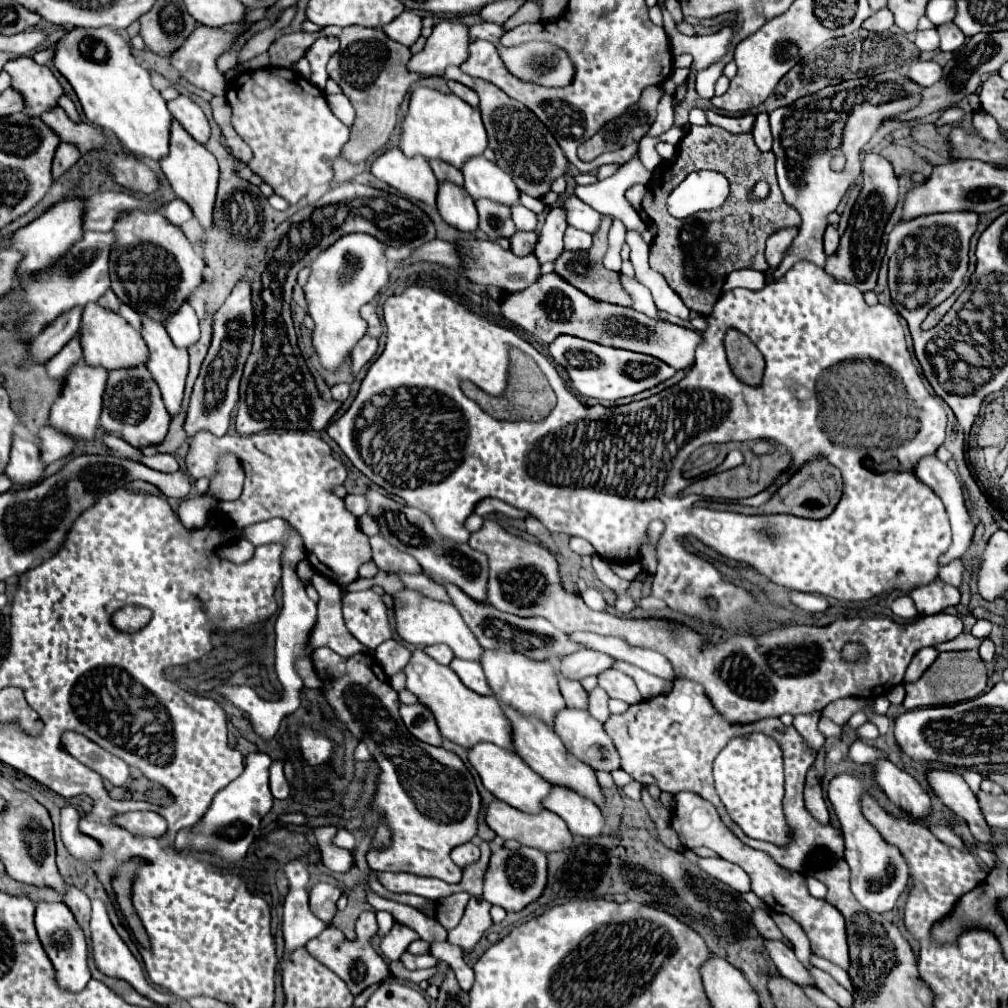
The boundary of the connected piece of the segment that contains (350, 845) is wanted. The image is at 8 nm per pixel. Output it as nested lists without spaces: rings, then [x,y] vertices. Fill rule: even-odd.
[[[338,829],[338,835],[334,837],[334,843],[336,843],[338,847],[346,847],[346,849],[350,849],[350,851],[356,847],[354,835],[352,835],[350,831],[346,831],[346,829]]]

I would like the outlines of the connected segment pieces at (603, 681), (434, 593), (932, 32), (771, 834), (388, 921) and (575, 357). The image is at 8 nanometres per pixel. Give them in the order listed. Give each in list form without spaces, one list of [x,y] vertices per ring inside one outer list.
[[[608,669],[604,673],[598,675],[598,685],[614,699],[622,699],[626,703],[638,703],[642,701],[642,695],[634,683],[632,677],[628,677],[626,673],[618,671],[618,669]]]
[[[398,573],[400,581],[404,583],[404,587],[410,587],[410,589],[418,589],[422,595],[426,597],[432,597],[432,599],[438,599],[438,601],[450,601],[446,591],[436,585],[434,581],[430,581],[426,575],[422,573],[414,573],[414,575],[408,575],[408,573]]]
[[[928,29],[928,31],[918,31],[916,33],[916,47],[920,51],[938,51],[940,45],[940,37],[936,33],[936,29]]]
[[[762,733],[732,739],[714,761],[714,781],[716,791],[722,803],[726,805],[730,817],[742,827],[742,831],[748,837],[770,841],[776,845],[786,845],[790,841],[790,831],[782,811],[784,797],[782,751],[774,739]]]
[[[378,911],[378,913],[376,913],[376,919],[378,919],[378,937],[388,935],[388,931],[390,931],[392,925],[394,925],[392,915],[390,915],[390,913],[384,913],[384,911]]]
[[[558,335],[556,341],[548,345],[548,349],[552,359],[568,371],[568,377],[572,379],[574,389],[580,395],[594,397],[594,399],[616,401],[620,397],[630,397],[670,379],[676,373],[674,367],[670,367],[668,363],[660,359],[654,359],[652,355],[604,347],[600,343],[592,343],[592,341],[570,337],[570,335]]]

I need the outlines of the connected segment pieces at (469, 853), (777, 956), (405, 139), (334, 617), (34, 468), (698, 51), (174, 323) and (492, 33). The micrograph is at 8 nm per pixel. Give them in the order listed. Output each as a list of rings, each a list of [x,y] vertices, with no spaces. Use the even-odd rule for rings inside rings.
[[[474,841],[470,843],[464,843],[464,845],[458,845],[452,853],[450,853],[452,861],[458,865],[458,867],[468,867],[472,863],[476,863],[480,859],[480,849],[478,845],[474,845]]]
[[[766,941],[766,949],[772,957],[772,961],[776,963],[778,971],[782,973],[782,977],[794,981],[800,987],[810,987],[810,989],[818,989],[814,985],[814,981],[810,981],[810,971],[806,967],[802,967],[802,963],[796,959],[794,951],[788,949],[784,943],[780,941]]]
[[[416,87],[410,95],[410,107],[404,117],[404,131],[400,139],[400,151],[406,157],[422,155],[430,159],[442,159],[456,169],[462,169],[466,159],[480,157],[488,147],[488,135],[482,125],[480,111],[470,107],[456,95],[444,95],[428,87]]]
[[[316,572],[311,583],[318,591],[318,619],[316,627],[310,631],[310,647],[330,647],[342,657],[352,657],[358,653],[372,653],[360,641],[354,641],[354,635],[346,631],[342,619],[342,591],[334,581]]]
[[[14,437],[10,463],[4,475],[14,485],[36,485],[38,481],[44,479],[44,473],[46,473],[46,465],[42,463],[40,447],[20,437]]]
[[[666,9],[662,13],[664,13],[664,29],[672,43],[672,53],[690,53],[694,57],[690,75],[698,75],[702,69],[718,63],[722,57],[728,55],[732,37],[736,35],[736,25],[722,27],[718,33],[712,33],[712,35],[688,37],[678,31],[676,23],[672,21],[672,17]]]
[[[188,303],[182,305],[170,317],[170,321],[166,321],[164,327],[166,327],[172,343],[178,345],[180,349],[190,349],[190,345],[196,345],[198,343],[198,335],[200,335],[198,317],[196,317],[194,309]]]
[[[478,23],[478,25],[468,27],[468,33],[470,33],[472,41],[474,39],[486,39],[486,41],[496,43],[502,37],[504,29],[500,25],[492,25],[492,23]]]

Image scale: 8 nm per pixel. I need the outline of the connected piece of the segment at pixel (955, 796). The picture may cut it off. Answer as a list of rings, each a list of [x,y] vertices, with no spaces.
[[[930,771],[928,781],[934,787],[936,795],[944,801],[944,805],[968,823],[974,839],[978,843],[990,845],[992,831],[984,819],[984,813],[978,805],[976,795],[970,791],[966,781],[960,775],[950,771]]]

